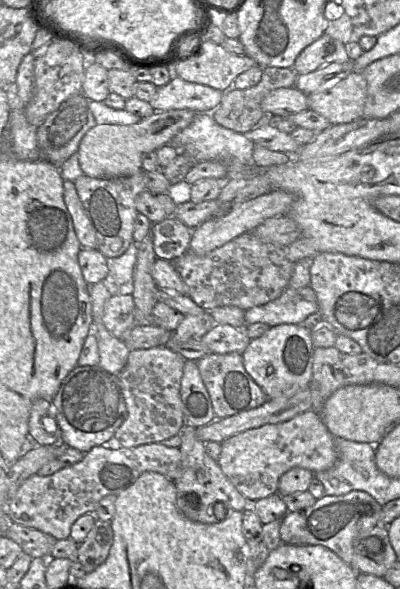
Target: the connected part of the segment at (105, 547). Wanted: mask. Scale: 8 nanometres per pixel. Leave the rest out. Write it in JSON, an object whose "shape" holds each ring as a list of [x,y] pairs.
{"shape":[[[95,520],[94,526],[86,539],[79,544],[77,560],[86,573],[93,572],[108,557],[113,543],[111,521]]]}

